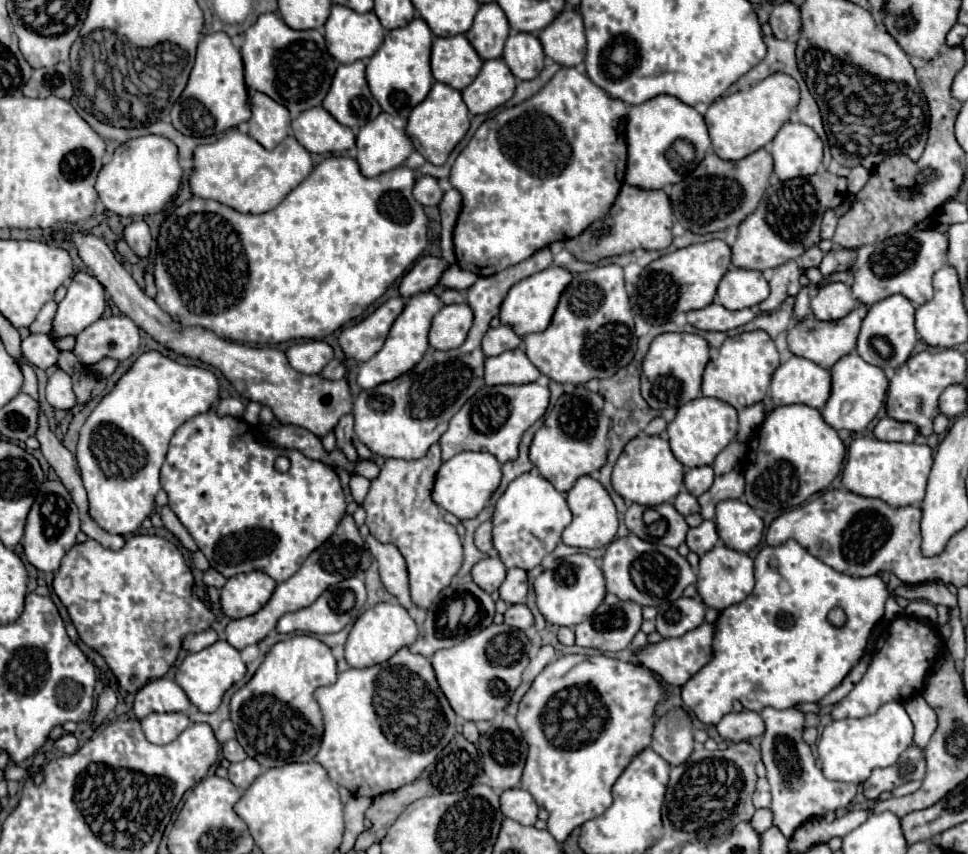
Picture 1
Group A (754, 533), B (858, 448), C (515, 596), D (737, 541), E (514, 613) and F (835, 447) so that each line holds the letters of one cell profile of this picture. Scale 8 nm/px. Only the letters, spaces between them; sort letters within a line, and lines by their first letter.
A D
B
C
E
F

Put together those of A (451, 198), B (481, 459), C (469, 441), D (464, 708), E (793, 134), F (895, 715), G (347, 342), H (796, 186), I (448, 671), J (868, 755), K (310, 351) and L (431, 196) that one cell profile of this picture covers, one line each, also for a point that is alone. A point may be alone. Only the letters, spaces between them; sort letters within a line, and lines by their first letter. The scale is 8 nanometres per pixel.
A
B
C
D I
E
F J
G
H
K
L

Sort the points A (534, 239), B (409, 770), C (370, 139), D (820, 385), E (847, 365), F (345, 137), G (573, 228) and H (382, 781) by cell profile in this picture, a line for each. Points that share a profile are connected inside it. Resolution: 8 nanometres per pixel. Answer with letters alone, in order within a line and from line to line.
A G
B H
C
D
E
F

